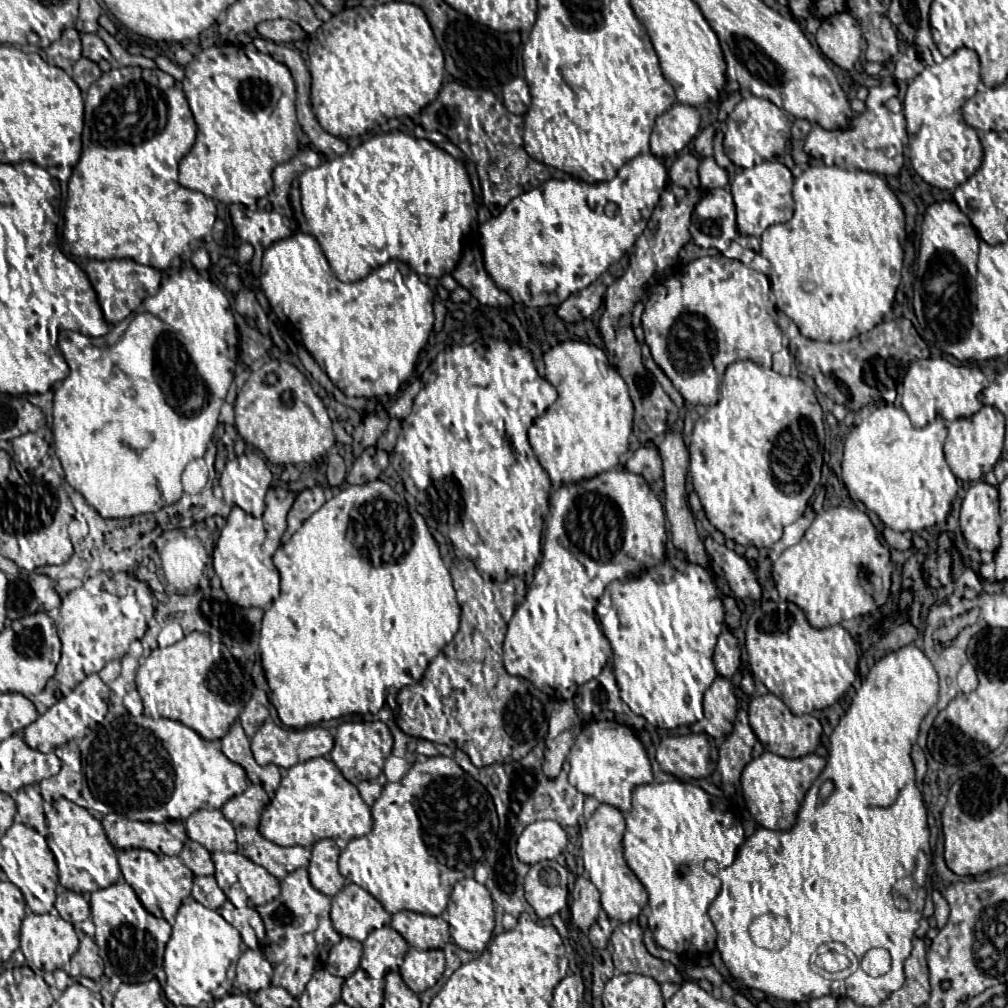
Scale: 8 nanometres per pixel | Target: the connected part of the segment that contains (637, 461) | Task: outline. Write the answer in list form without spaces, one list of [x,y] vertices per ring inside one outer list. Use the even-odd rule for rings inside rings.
[[[638,447],[626,461],[626,469],[642,475],[648,483],[654,483],[662,477],[662,457],[654,447]]]

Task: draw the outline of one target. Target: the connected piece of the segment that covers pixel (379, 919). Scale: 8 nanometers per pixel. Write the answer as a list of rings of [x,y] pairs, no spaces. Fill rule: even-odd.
[[[348,883],[332,897],[334,929],[350,939],[364,941],[372,929],[388,925],[392,915],[362,887]]]

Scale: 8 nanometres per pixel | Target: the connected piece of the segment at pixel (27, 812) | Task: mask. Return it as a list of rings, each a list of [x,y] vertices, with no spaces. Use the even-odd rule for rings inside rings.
[[[28,785],[16,793],[16,807],[18,807],[18,817],[24,825],[34,827],[40,835],[48,835],[46,827],[46,817],[42,809],[42,795],[36,787]]]

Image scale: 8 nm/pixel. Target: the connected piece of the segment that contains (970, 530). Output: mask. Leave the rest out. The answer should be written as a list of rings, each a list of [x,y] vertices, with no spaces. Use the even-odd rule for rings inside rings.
[[[986,481],[972,483],[962,501],[960,525],[968,547],[994,553],[1000,541],[998,489]]]

